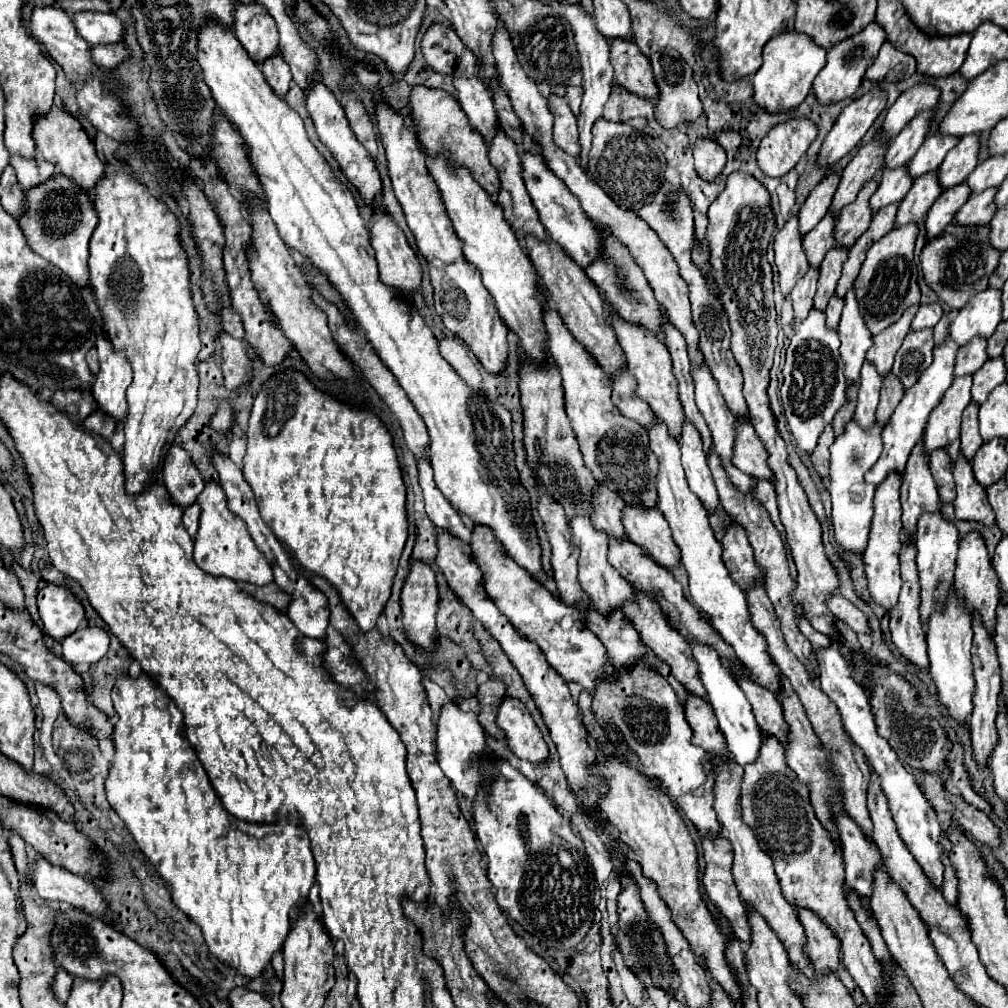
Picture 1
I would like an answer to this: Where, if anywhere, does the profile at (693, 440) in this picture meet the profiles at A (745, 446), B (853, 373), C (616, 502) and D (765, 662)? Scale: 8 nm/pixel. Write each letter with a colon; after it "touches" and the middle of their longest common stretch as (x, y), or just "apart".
A: apart
B: apart
C: apart
D: touches (687, 480)

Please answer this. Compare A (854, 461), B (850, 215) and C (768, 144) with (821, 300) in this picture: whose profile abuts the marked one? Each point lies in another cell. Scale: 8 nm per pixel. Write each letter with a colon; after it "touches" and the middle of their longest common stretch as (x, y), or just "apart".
A: apart
B: touches (842, 245)
C: apart

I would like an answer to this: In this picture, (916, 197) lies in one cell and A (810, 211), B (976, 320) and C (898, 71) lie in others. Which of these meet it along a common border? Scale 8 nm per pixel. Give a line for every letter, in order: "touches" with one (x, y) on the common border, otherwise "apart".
A: apart
B: apart
C: apart

